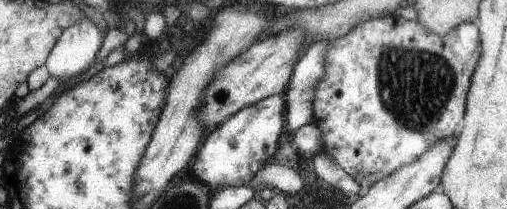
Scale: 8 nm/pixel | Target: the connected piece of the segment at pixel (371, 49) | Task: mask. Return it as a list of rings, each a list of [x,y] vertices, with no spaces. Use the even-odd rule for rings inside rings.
[[[381,16],[366,19],[364,22],[358,23],[350,32],[347,32],[340,38],[329,40],[328,50],[325,54],[323,75],[318,81],[314,91],[314,98],[311,100],[311,122],[313,122],[321,130],[322,135],[322,151],[328,157],[334,159],[335,163],[348,173],[353,179],[357,179],[357,183],[361,191],[365,192],[369,186],[373,186],[379,179],[383,179],[386,175],[393,174],[399,166],[414,162],[428,147],[431,147],[436,141],[443,138],[455,138],[455,129],[459,119],[464,119],[463,111],[465,107],[465,91],[470,89],[469,77],[473,77],[475,63],[481,55],[481,43],[475,31],[475,25],[467,25],[463,22],[449,31],[445,35],[437,35],[433,32],[424,30],[422,24],[417,20],[404,20],[402,17]]]

